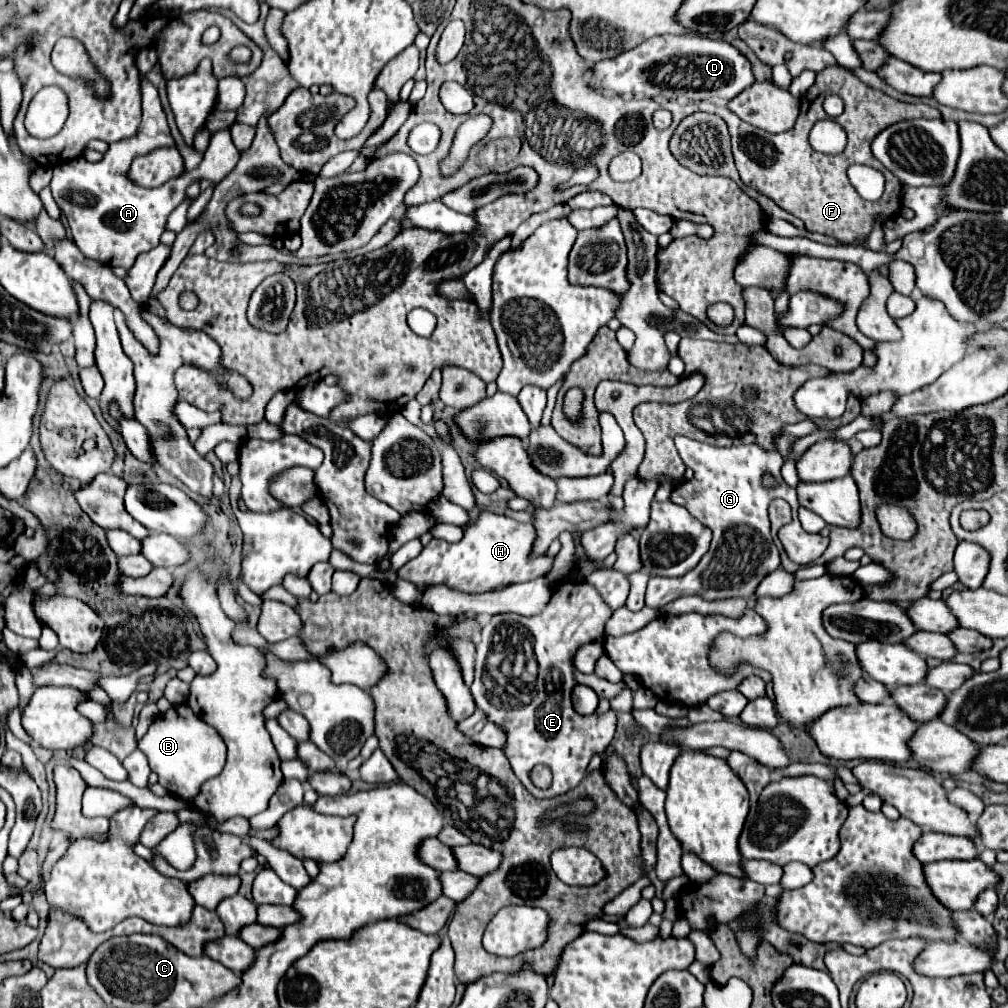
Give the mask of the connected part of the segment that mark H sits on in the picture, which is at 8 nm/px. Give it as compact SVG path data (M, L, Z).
M479 512L479 518L465 526L465 536L457 544L449 544L445 540L431 540L423 552L409 560L397 574L403 580L409 580L417 586L417 590L425 592L429 586L445 584L459 592L485 592L497 590L499 586L509 586L511 582L535 580L547 576L553 568L553 556L541 554L531 556L537 530L533 524L523 524L503 514L493 512Z

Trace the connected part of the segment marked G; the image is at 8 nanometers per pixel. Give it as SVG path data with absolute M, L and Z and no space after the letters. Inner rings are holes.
M685 436L675 438L675 446L679 450L681 460L685 466L689 466L695 476L689 482L681 482L673 488L669 500L675 504L687 508L699 522L709 526L713 530L713 544L709 552L701 558L701 562L679 578L661 578L651 576L645 604L649 608L661 610L659 606L665 606L681 596L701 596L705 600L721 600L721 598L733 598L753 596L757 584L775 568L779 568L779 550L773 544L771 532L769 532L769 518L767 518L767 506L773 498L783 498L789 503L792 510L792 520L787 526L779 530L779 540L789 554L789 558L801 566L811 564L817 560L829 546L829 538L819 533L805 532L798 520L797 492L781 478L781 464L783 458L779 452L765 452L757 444L753 446L733 446L733 448L717 448L709 444L695 442ZM763 472L771 472L779 486L773 490L765 490L761 486Z

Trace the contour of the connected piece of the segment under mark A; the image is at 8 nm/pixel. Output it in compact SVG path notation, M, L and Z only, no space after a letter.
M141 76L141 104L143 104L143 122L135 138L109 146L103 160L95 164L87 162L85 158L75 158L61 166L55 166L51 178L53 198L69 222L77 248L87 258L111 266L123 266L127 270L133 266L135 258L141 252L147 252L159 244L159 236L165 232L165 222L169 214L183 202L187 186L201 180L221 182L237 166L241 156L241 152L235 148L231 140L229 128L223 128L211 134L211 142L207 152L204 153L203 162L195 170L183 172L181 176L171 178L169 182L157 188L137 186L129 178L131 160L137 154L147 154L153 148L173 146L173 138L167 126L167 116L159 100L159 92L147 80L147 76Z

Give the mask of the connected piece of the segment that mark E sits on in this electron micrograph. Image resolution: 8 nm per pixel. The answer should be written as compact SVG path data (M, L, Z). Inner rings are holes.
M565 582L561 586L555 584L553 602L549 602L549 606L541 614L531 616L531 618L525 618L519 614L497 614L497 616L491 616L491 620L481 630L481 640L477 644L475 682L471 686L471 696L475 700L475 706L485 712L485 716L487 716L485 722L493 722L505 732L507 740L503 744L503 752L511 764L511 770L535 798L555 798L559 794L573 790L585 778L585 770L587 770L591 758L595 754L601 756L615 736L616 711L610 709L603 714L595 712L588 716L581 716L573 710L571 694L569 694L569 670L573 670L573 662L571 662L573 654L583 644L589 644L591 640L597 640L599 636L603 636L603 624L607 622L611 612L613 610L601 600L601 596L597 594L597 590L593 586ZM527 638L533 640L533 658L539 666L537 676L531 678L529 684L527 682L523 684L523 678L515 678L511 682L511 674L505 674L499 666L509 666L509 672L511 672L511 654L515 654L513 650L521 648L517 642L525 642ZM535 764L547 764L551 768L553 784L549 790L533 788L531 780L529 780L529 770Z

